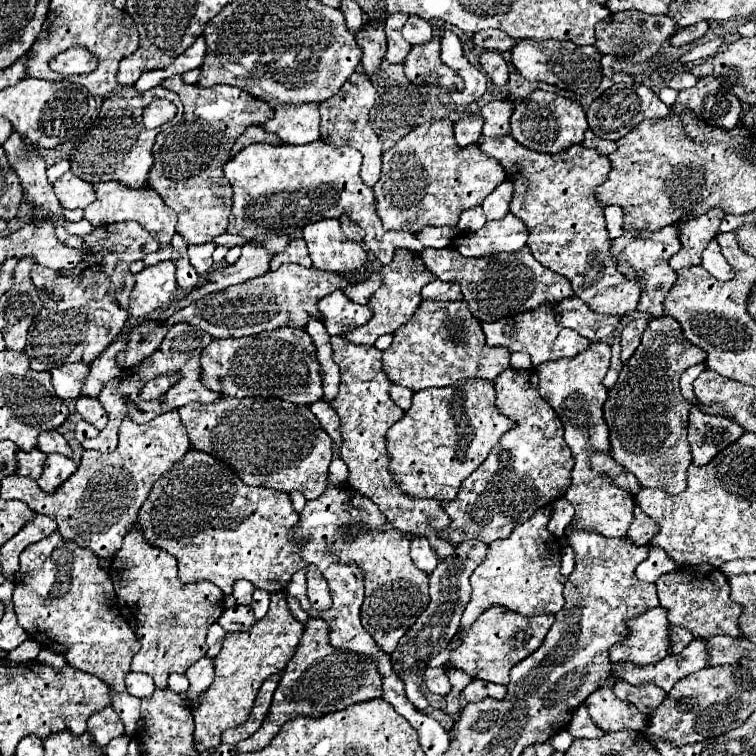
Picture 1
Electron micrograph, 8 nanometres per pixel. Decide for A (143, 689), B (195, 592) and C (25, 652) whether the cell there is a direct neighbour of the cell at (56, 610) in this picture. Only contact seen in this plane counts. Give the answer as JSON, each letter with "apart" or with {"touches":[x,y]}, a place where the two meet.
{"A":{"touches":[127,689]},"B":{"touches":[139,648]},"C":{"touches":[36,642]}}

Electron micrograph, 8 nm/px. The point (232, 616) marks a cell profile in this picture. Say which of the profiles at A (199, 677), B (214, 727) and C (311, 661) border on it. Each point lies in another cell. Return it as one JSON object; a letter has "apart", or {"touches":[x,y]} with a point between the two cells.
{"A":"apart","B":{"touches":[244,629]},"C":"apart"}

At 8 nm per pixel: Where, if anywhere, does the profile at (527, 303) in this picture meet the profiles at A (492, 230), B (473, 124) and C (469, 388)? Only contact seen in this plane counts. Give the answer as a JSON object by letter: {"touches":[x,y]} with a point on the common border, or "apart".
{"A":{"touches":[488,255]},"B":"apart","C":"apart"}

